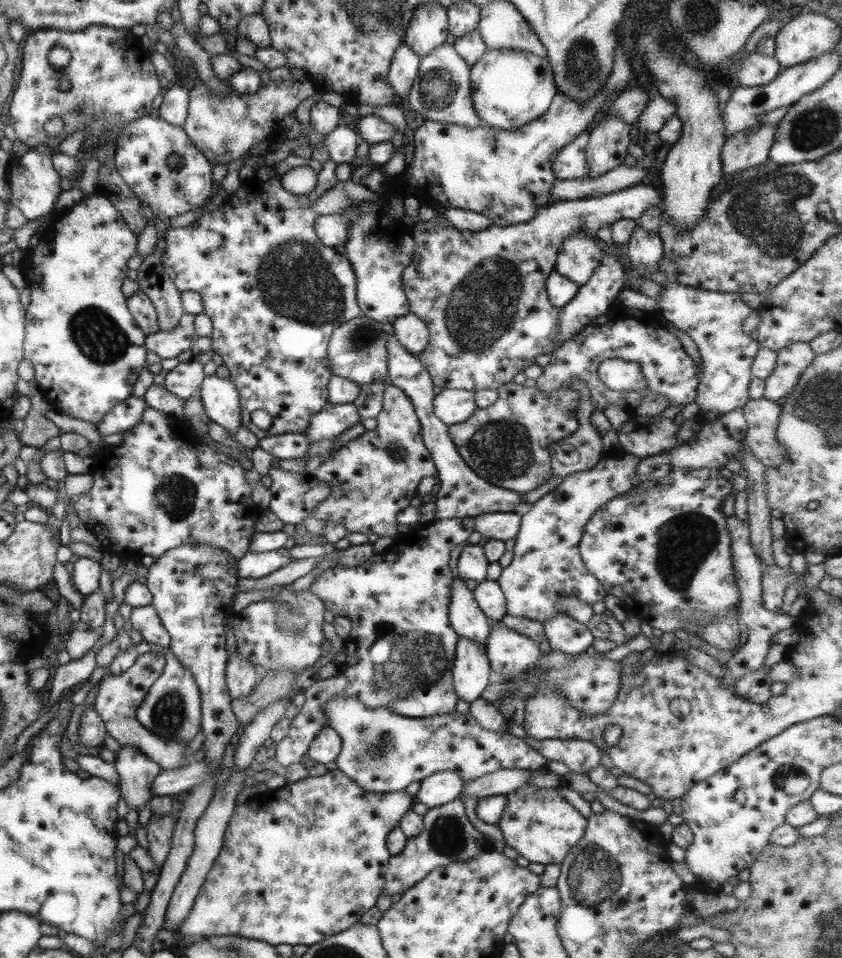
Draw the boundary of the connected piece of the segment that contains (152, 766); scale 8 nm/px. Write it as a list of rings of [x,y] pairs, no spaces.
[[[120,747],[113,764],[121,800],[127,809],[138,812],[152,798],[151,783],[160,771],[159,765],[131,747]]]

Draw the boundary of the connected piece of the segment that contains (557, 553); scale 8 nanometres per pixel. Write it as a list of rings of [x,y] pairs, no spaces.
[[[621,453],[615,458],[603,457],[593,467],[581,472],[573,472],[562,477],[561,482],[552,491],[548,491],[537,499],[529,511],[520,517],[520,526],[515,536],[513,558],[508,566],[500,570],[497,585],[505,598],[506,614],[514,617],[534,620],[543,624],[546,620],[559,615],[567,615],[567,612],[560,612],[556,608],[556,602],[563,596],[575,596],[579,602],[591,605],[601,602],[606,596],[605,590],[584,568],[581,556],[577,550],[579,538],[585,529],[585,522],[591,519],[593,513],[613,500],[635,488],[640,480],[636,477],[636,468],[640,458],[629,453]]]

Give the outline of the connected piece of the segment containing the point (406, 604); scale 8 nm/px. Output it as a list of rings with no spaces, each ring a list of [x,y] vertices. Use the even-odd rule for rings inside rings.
[[[473,517],[431,520],[424,525],[410,528],[405,535],[399,535],[381,554],[371,556],[356,568],[333,566],[317,575],[310,585],[309,591],[323,602],[324,608],[329,610],[333,616],[347,618],[350,622],[351,630],[346,639],[342,641],[342,650],[347,660],[338,665],[339,674],[330,679],[317,680],[303,692],[304,703],[290,720],[287,736],[274,745],[275,753],[272,758],[281,768],[295,764],[308,751],[313,737],[326,724],[322,704],[329,701],[330,698],[355,697],[368,709],[383,707],[410,719],[423,719],[455,710],[458,698],[455,696],[452,685],[451,668],[453,668],[453,660],[455,660],[458,636],[449,626],[448,621],[449,587],[453,582],[448,561],[451,549],[461,542],[466,543],[471,533],[473,533]],[[381,666],[389,666],[389,670],[383,670],[385,676],[389,676],[389,678],[369,678],[369,676],[377,676]],[[355,682],[369,684],[369,686],[361,686],[361,688],[371,688],[373,694],[355,694],[355,688],[357,688]]]

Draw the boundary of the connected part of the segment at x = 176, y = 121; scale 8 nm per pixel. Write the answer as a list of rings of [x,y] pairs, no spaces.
[[[175,82],[155,104],[159,118],[167,124],[182,126],[187,118],[188,88]]]

